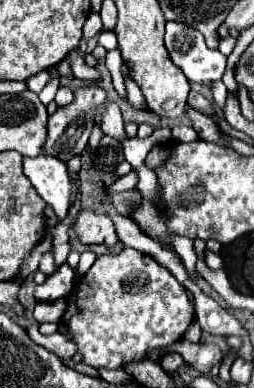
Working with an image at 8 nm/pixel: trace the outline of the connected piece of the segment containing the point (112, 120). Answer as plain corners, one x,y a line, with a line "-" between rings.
110,103
106,107
106,111
102,113
100,127
104,135
114,137
114,139
124,139
126,137
124,127
122,127
122,115
120,115
120,109
118,109
116,103

